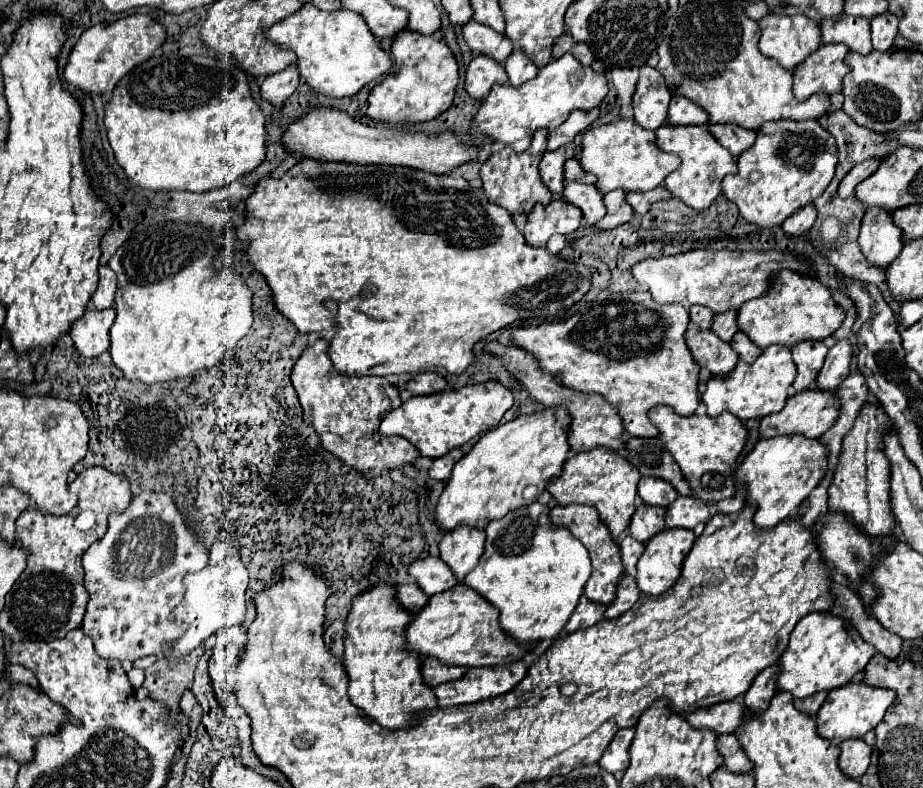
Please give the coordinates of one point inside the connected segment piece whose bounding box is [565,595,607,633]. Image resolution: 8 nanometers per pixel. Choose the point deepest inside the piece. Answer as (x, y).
(587, 613)

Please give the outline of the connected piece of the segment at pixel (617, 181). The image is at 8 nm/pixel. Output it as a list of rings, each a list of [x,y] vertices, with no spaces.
[[[619,119],[609,125],[601,125],[597,129],[589,129],[583,133],[581,145],[581,167],[585,173],[597,175],[597,189],[601,193],[613,189],[625,191],[651,191],[663,183],[663,179],[679,167],[679,157],[665,153],[655,143],[655,133],[643,129],[633,119]]]

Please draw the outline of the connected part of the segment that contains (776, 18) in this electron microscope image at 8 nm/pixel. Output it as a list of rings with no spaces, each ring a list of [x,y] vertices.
[[[765,15],[759,21],[759,51],[785,69],[795,69],[821,45],[821,29],[805,15]]]

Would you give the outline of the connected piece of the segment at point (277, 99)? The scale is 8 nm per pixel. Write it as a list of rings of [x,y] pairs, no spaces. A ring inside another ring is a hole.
[[[293,63],[285,71],[267,75],[267,79],[261,85],[261,95],[273,105],[283,105],[295,91],[297,83],[299,83],[299,71],[297,65]]]

